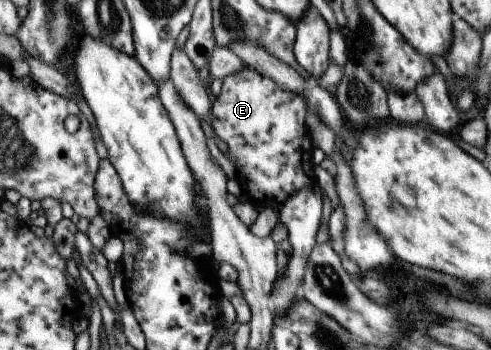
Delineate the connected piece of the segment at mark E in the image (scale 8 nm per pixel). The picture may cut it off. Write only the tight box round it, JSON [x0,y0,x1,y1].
[209,66,314,211]

